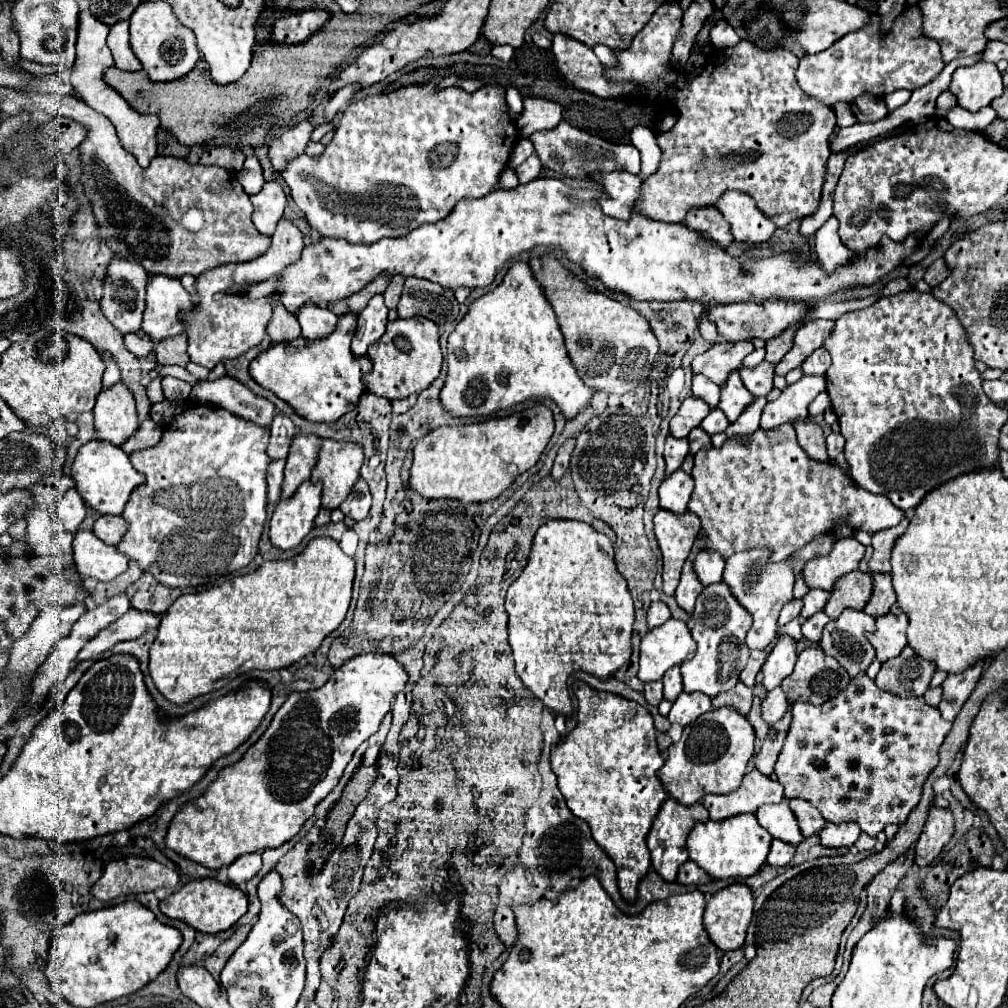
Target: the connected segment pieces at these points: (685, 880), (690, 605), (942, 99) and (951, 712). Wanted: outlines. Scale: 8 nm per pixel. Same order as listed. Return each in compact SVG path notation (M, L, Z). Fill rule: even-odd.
M688 860L688 862L684 862L684 866L680 866L676 880L680 884L704 884L704 882L710 882L712 878L700 866L696 866Z
M696 544L690 556L688 556L688 560L686 560L686 564L684 564L684 568L682 568L682 580L680 580L680 584L678 584L678 588L676 588L676 594L674 594L678 606L680 606L682 610L690 612L690 614L694 612L694 602L696 602L698 594L700 594L702 588L704 588L702 582L698 580L696 572L694 572L694 558L697 551L701 548L701 544Z
M944 90L944 94L940 94L938 96L938 100L936 100L936 106L938 106L938 116L944 116L952 106L956 104L956 96L952 96L952 92L948 92L948 90Z
M976 662L976 666L970 666L970 670L964 670L964 674L950 674L944 680L942 684L944 696L938 710L946 720L952 722L956 718L962 704L968 700L970 692L974 690L980 674L982 674L982 662Z

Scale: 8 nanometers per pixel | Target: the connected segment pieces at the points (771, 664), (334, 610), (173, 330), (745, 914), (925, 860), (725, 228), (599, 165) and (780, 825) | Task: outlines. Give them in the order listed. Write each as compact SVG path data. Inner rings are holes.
M780 636L780 640L776 642L774 650L770 652L770 656L762 666L764 688L772 690L780 686L782 680L792 674L796 658L798 658L798 640L794 640L792 636Z
M318 536L308 546L288 560L268 560L250 574L236 576L220 586L204 592L192 592L176 598L158 626L158 636L150 648L150 676L156 688L172 702L184 704L200 694L222 688L228 680L246 670L276 670L286 668L300 658L318 650L322 640L334 632L344 620L354 580L354 560L346 556L338 542L328 536Z
M154 274L146 286L146 310L142 332L152 340L176 336L184 326L178 324L178 312L190 310L192 300L178 278Z
M734 882L712 894L704 912L704 928L710 940L722 952L740 948L752 920L752 910L754 892L746 884Z
M932 806L928 820L922 828L922 834L916 842L916 864L918 866L930 864L950 842L952 836L954 836L954 816L950 808Z
M700 206L696 210L688 210L686 214L686 224L692 230L698 230L702 234L706 234L708 238L716 240L720 246L728 246L732 242L732 234L730 234L730 226L726 224L726 220L718 214L716 208L708 208L708 206Z
M562 120L556 128L552 130L540 130L530 136L530 140L536 146L536 154L542 162L552 172L564 174L566 178L588 178L588 174L610 174L616 170L626 170L630 174L640 172L640 152L634 144L612 144L608 142L608 150L604 148L604 140L594 140L592 134L578 130L570 126L566 120Z
M786 802L772 804L772 806L760 806L760 810L756 810L756 818L760 826L772 834L772 838L778 838L788 844L798 844L804 838Z

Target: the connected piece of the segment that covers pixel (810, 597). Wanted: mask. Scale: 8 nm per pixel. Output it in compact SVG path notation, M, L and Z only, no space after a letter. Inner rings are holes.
M808 590L808 594L802 598L804 600L804 608L802 608L802 618L810 618L812 614L816 614L818 610L824 608L826 600L828 600L828 592L826 590Z

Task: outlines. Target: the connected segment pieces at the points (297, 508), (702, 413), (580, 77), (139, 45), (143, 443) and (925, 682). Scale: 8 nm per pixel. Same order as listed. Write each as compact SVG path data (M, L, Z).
M304 480L296 494L280 500L270 520L270 542L282 550L294 548L314 526L320 510L320 482Z
M688 396L688 398L682 402L678 414L670 420L670 434L676 436L676 438L688 436L690 430L696 428L696 426L700 426L702 420L704 420L708 414L710 414L710 406L708 406L702 398L698 398L698 396Z
M556 32L552 36L552 52L560 74L576 88L600 98L618 98L628 94L628 86L614 86L604 78L600 60L594 56L592 48L582 42Z
M142 2L130 16L130 46L152 82L170 82L186 76L202 58L192 30L184 28L166 2Z
M146 418L140 422L140 430L136 434L132 434L132 438L128 442L124 442L124 446L120 446L120 448L130 454L134 450L142 450L142 448L158 444L160 436L162 436L162 426L152 422L150 418Z
M906 646L900 656L882 664L876 676L876 684L882 690L888 690L902 698L922 696L928 690L934 672L936 666L932 666L932 662L920 658L910 646Z

